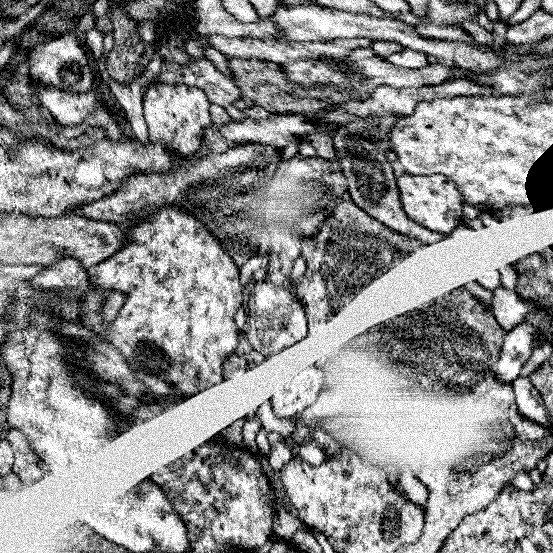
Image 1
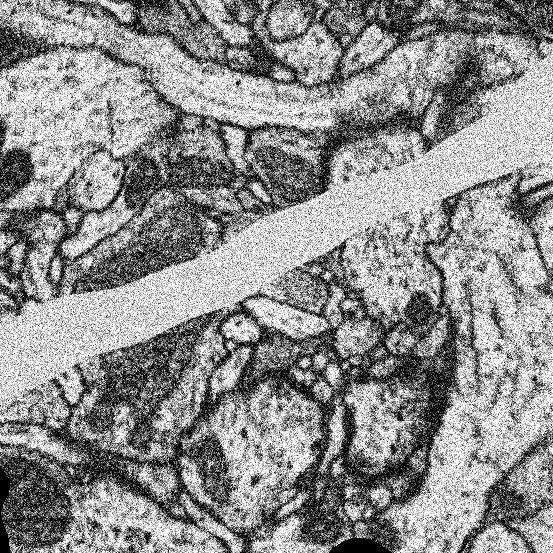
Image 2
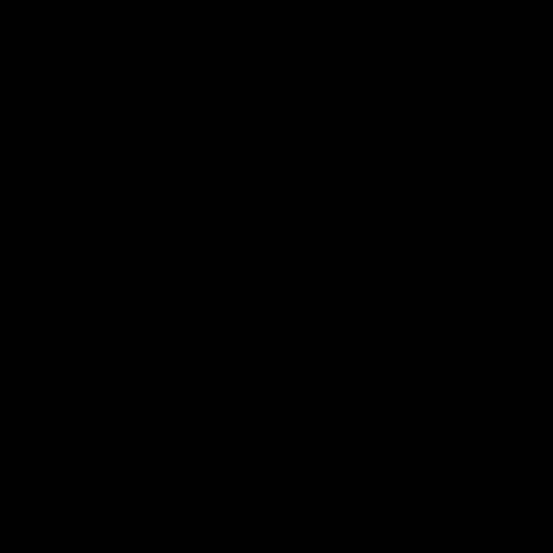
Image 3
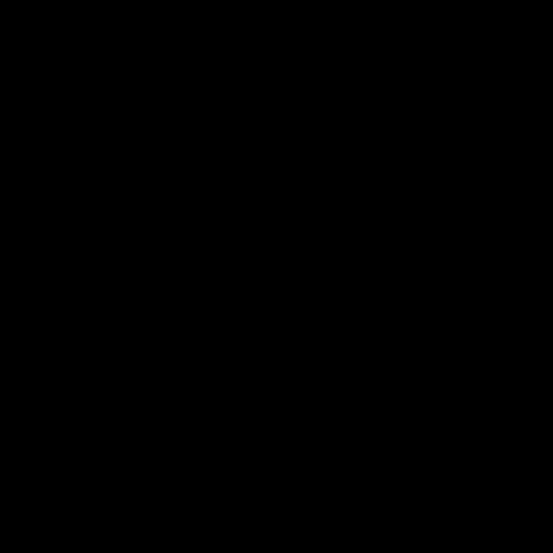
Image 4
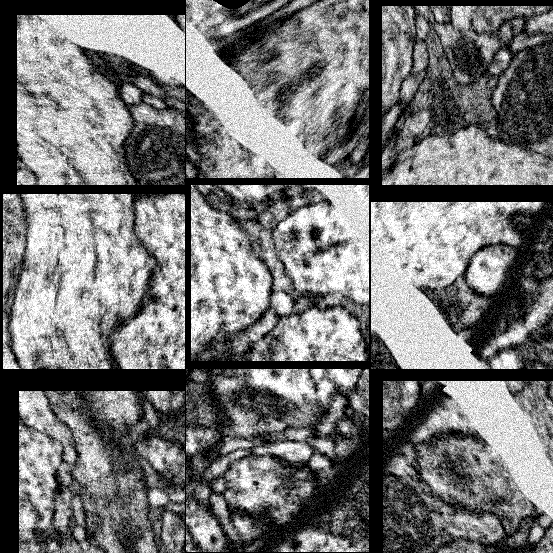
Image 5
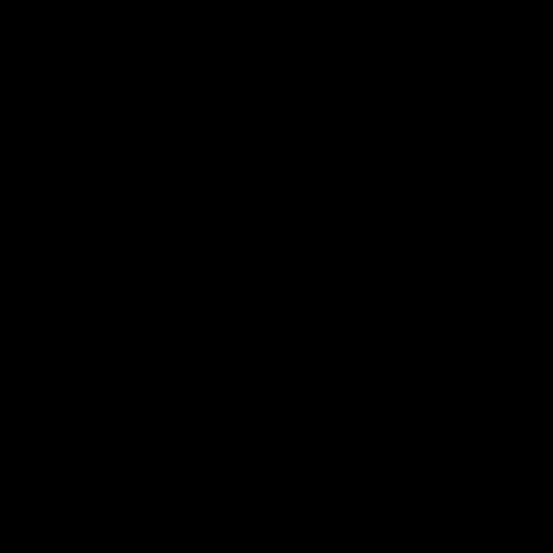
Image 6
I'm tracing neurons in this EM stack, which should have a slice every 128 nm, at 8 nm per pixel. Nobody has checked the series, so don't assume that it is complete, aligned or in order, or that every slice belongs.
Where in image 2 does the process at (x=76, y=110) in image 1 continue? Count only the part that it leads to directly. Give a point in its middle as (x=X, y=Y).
(x=374, y=42)

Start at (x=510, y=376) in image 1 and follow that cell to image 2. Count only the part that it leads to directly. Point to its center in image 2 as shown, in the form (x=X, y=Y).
(x=47, y=231)

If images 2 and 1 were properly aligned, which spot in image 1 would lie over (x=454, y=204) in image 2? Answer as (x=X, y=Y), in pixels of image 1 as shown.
(x=87, y=251)

